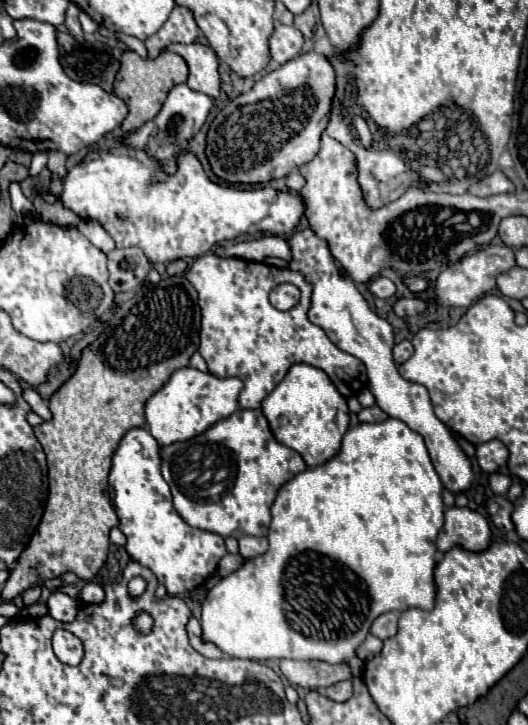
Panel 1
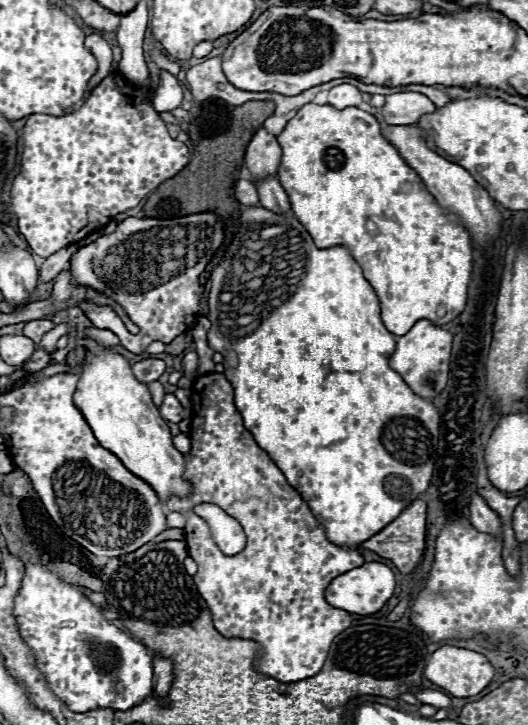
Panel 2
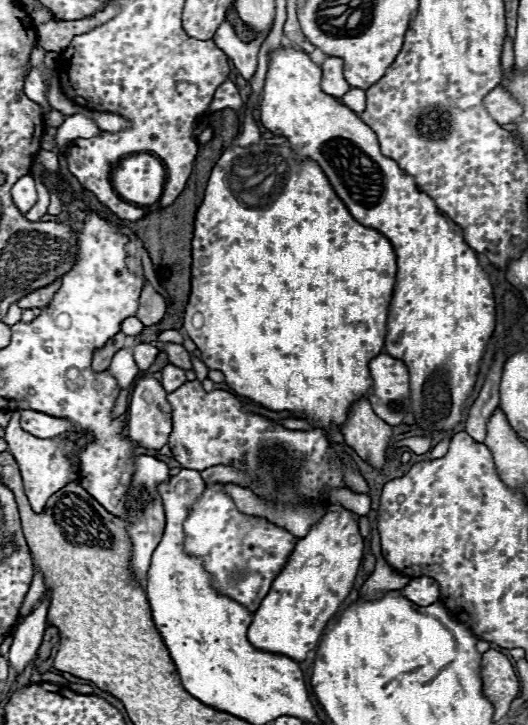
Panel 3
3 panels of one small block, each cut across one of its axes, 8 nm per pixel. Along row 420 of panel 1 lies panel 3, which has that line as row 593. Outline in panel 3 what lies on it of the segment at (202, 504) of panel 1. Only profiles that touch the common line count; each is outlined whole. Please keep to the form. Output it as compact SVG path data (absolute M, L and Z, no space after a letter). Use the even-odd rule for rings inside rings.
M212 482L194 500L184 522L184 550L202 560L204 570L212 576L212 586L220 594L236 600L248 612L256 612L300 538L266 518L242 514L224 486L224 482Z

